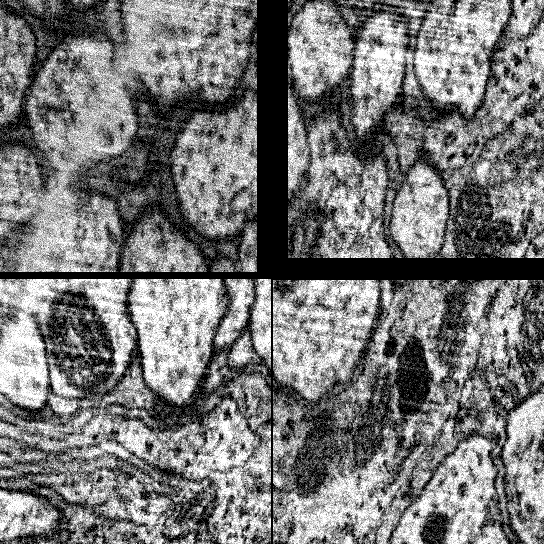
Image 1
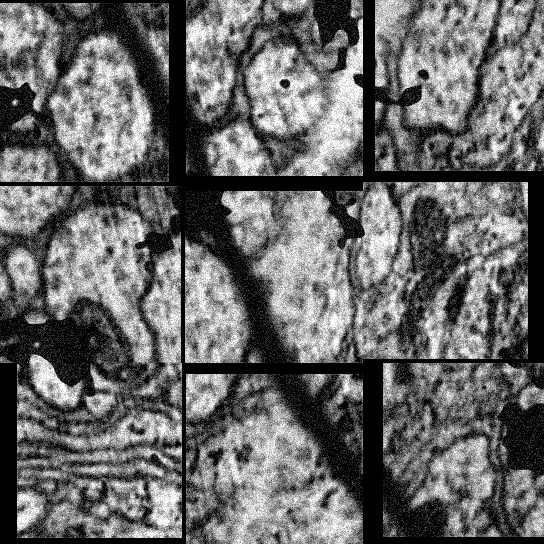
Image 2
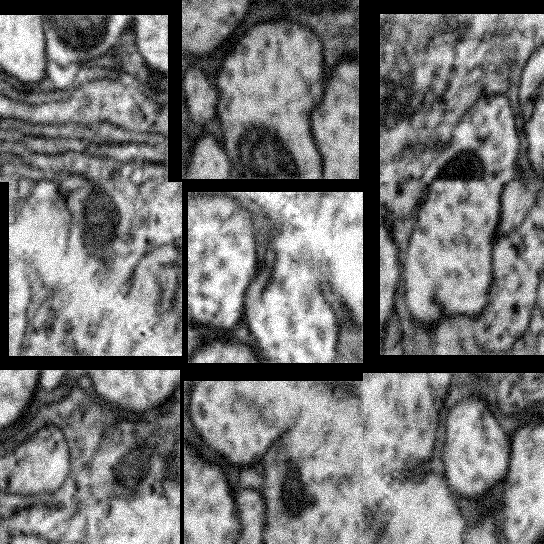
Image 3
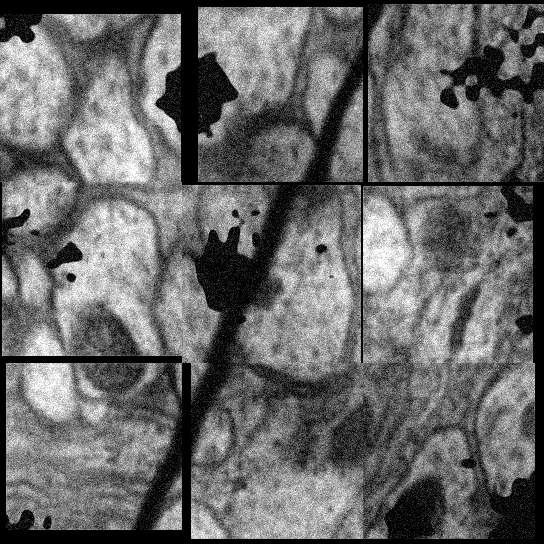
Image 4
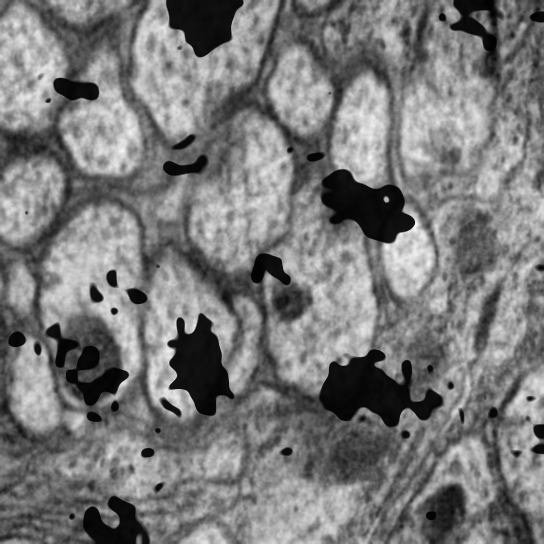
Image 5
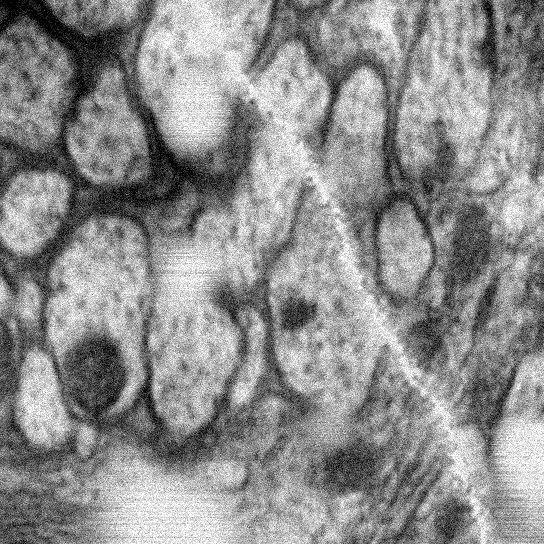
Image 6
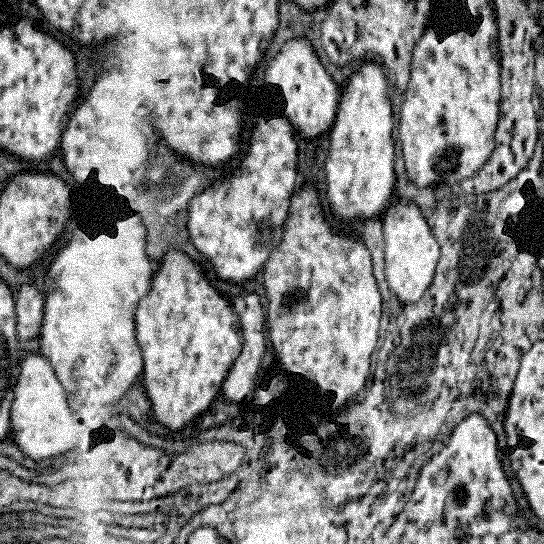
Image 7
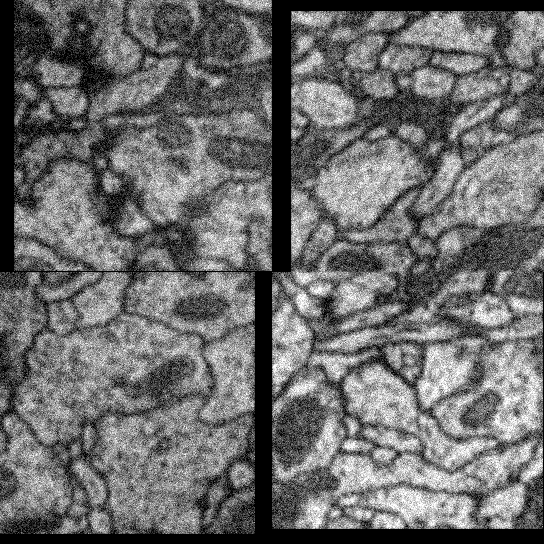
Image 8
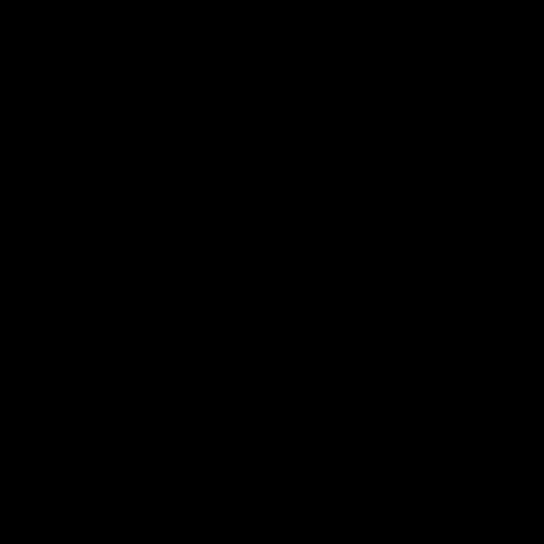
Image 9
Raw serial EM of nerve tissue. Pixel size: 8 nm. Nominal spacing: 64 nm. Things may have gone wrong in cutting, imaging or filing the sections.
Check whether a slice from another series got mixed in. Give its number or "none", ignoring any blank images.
8

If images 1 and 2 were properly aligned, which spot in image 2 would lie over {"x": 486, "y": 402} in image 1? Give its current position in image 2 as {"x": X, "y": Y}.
{"x": 484, "y": 398}

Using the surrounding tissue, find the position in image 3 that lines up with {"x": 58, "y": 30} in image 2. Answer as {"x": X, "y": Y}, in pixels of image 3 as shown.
{"x": 250, "y": 226}

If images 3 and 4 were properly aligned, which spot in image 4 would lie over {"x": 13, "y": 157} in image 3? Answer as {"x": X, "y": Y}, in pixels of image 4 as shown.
{"x": 36, "y": 490}

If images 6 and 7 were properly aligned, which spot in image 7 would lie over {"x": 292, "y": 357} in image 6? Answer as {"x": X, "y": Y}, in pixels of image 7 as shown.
{"x": 288, "y": 338}

